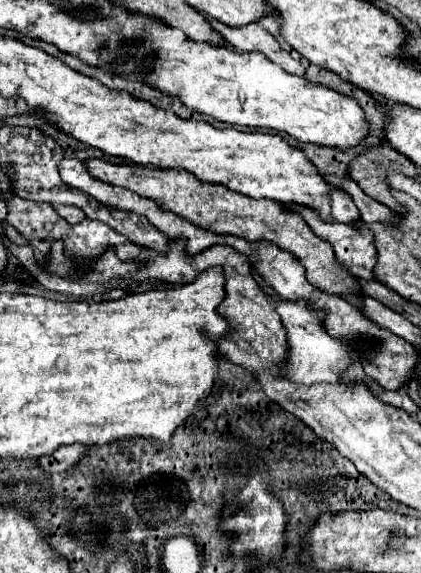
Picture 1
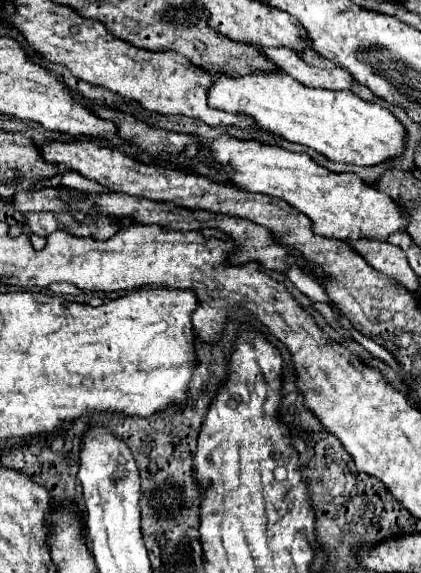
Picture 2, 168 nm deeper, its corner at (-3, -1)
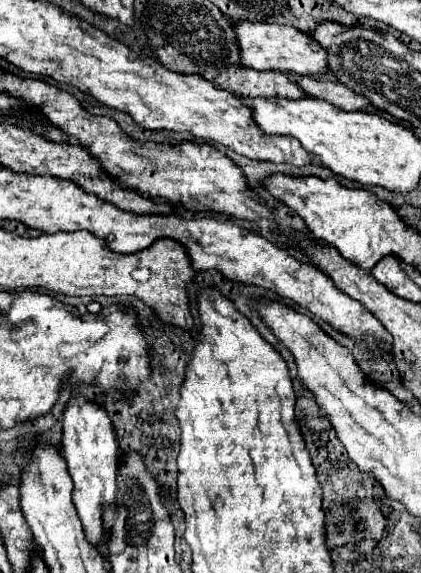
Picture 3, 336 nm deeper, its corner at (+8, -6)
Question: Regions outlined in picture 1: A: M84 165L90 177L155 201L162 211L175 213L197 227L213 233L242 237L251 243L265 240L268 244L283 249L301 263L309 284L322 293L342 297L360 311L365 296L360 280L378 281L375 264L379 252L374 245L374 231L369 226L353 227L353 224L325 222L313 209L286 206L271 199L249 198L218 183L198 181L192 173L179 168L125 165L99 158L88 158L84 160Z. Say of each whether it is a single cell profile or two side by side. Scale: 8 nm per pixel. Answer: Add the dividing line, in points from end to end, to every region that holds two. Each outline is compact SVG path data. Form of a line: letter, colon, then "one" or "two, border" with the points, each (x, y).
A: two, border (287, 207), (294, 210), (316, 234), (326, 240), (332, 246), (336, 258), (360, 279)

